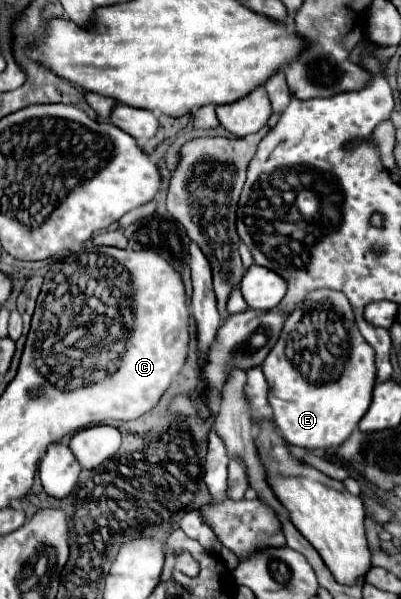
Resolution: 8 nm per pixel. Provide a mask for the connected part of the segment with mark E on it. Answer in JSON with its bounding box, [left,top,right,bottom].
[262,289,376,451]

